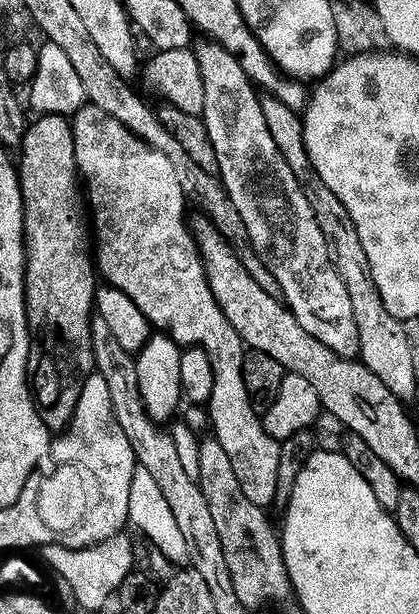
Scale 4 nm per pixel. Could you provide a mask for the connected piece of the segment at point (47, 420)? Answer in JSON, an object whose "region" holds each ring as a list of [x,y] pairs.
{"region":[[[59,114],[38,115],[36,119],[32,123],[30,121],[23,131],[23,138],[19,145],[21,154],[19,160],[17,158],[19,187],[23,200],[23,249],[26,255],[26,266],[23,270],[23,300],[27,303],[27,328],[33,335],[33,373],[30,375],[29,382],[33,387],[33,401],[38,407],[41,420],[49,431],[62,432],[66,429],[67,423],[77,408],[77,396],[81,395],[83,382],[87,379],[88,374],[92,373],[95,364],[95,357],[91,351],[91,320],[95,306],[97,266],[93,261],[93,238],[89,233],[87,204],[81,189],[70,121],[64,115]]]}

